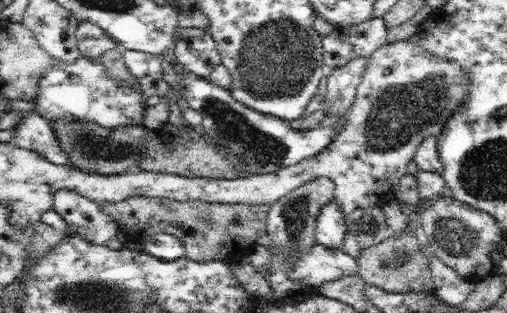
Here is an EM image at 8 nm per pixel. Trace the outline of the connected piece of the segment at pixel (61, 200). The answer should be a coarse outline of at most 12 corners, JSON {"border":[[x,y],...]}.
{"border":[[58,190],[52,208],[73,233],[106,245],[120,231],[98,203]]}

